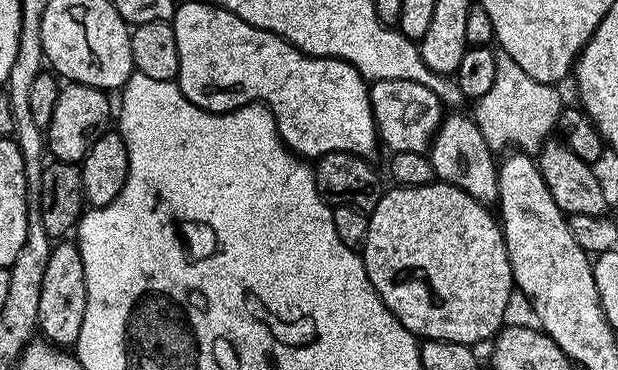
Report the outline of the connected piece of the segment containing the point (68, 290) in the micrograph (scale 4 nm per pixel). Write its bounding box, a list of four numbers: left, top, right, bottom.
[38,241,87,348]

